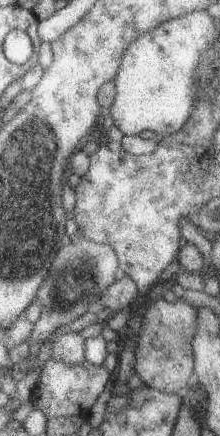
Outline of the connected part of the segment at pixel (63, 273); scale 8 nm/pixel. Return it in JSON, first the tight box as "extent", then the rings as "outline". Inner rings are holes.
{"extent":[27,238,119,344],"outline":[[[69,238],[55,254],[49,272],[35,294],[41,302],[41,316],[33,322],[33,330],[27,342],[43,344],[53,332],[67,332],[89,310],[95,310],[101,294],[119,278],[119,260],[109,244],[95,244],[87,238]]]}

